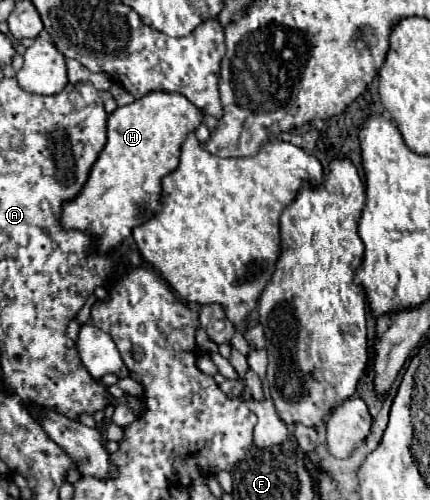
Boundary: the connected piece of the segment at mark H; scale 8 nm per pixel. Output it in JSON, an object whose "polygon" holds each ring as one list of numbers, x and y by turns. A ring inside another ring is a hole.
{"polygon":[[151,92,117,108,107,120,107,144,93,164,87,184,75,200,63,204,61,224,91,234,101,252,117,248,133,226,161,208,161,178,179,166,181,146,201,122,201,110,183,94]]}

